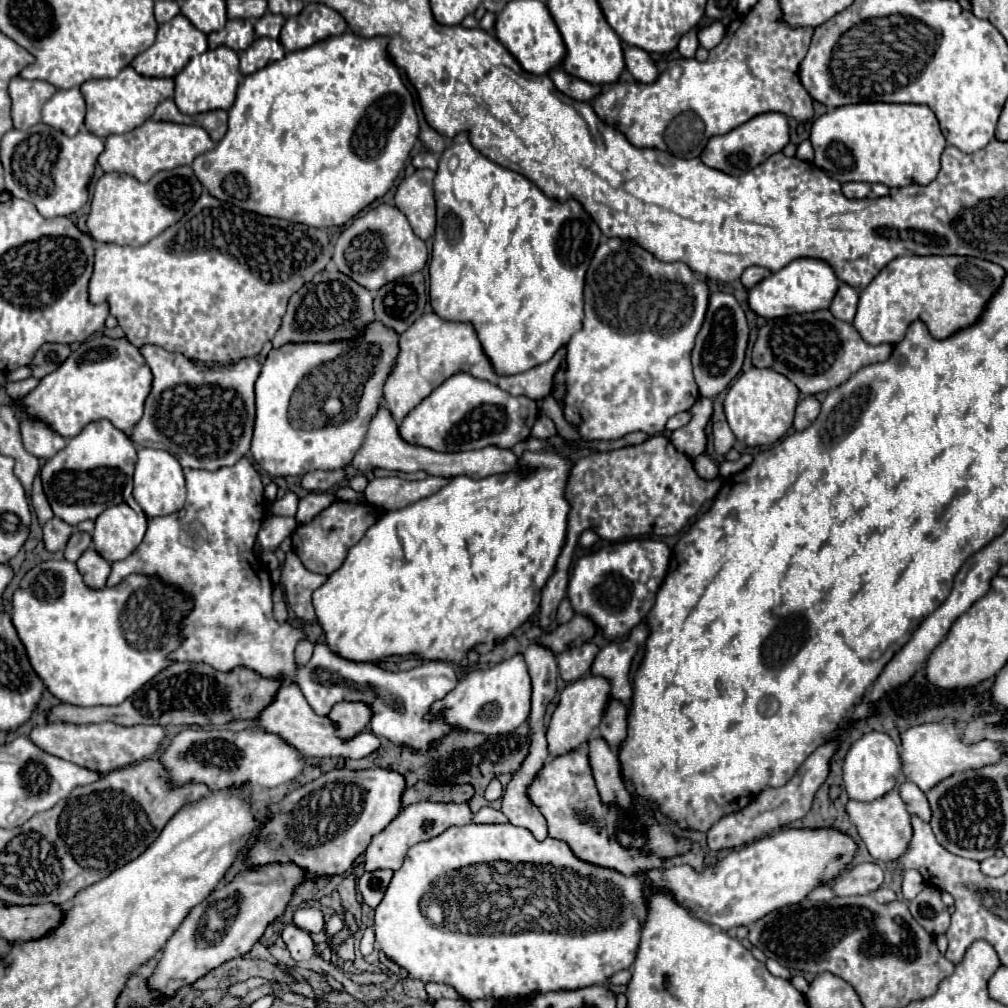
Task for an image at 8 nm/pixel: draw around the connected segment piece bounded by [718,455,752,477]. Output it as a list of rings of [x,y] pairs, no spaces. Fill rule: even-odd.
[[[748,455],[748,461],[736,461],[736,463],[732,463],[732,461],[722,461],[722,463],[718,465],[718,467],[720,467],[720,475],[722,475],[722,477],[730,477],[730,475],[738,473],[740,469],[748,467],[750,461],[752,461],[750,455]]]

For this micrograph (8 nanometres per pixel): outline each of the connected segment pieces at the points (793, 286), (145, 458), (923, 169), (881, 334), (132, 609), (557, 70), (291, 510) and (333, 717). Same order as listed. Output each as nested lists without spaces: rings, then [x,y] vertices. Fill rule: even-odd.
[[[794,259],[784,269],[754,285],[754,289],[748,291],[748,305],[764,319],[786,317],[790,313],[810,313],[814,309],[828,309],[838,285],[840,281],[828,263],[818,259]]]
[[[138,449],[138,461],[134,471],[134,499],[148,517],[170,515],[182,509],[186,499],[186,487],[182,467],[176,457],[160,449]]]
[[[854,103],[836,107],[820,115],[812,123],[810,143],[814,147],[814,165],[826,171],[832,179],[884,183],[890,189],[906,185],[928,185],[940,171],[940,155],[946,147],[946,139],[940,131],[934,111],[926,105],[896,105],[896,103]]]
[[[904,255],[890,261],[862,291],[854,327],[870,345],[902,341],[912,321],[924,321],[934,339],[978,323],[986,301],[1000,289],[1006,271],[992,261],[969,256]]]
[[[44,561],[30,569],[12,597],[12,623],[30,657],[32,669],[42,677],[46,689],[62,703],[94,707],[94,705],[120,705],[126,697],[136,693],[144,683],[170,665],[166,655],[180,645],[178,627],[190,613],[190,603],[174,587],[162,587],[156,577],[130,575],[116,587],[92,591],[84,585],[76,565],[62,561]],[[128,601],[128,641],[124,611]]]
[[[554,67],[548,75],[554,81],[558,91],[562,91],[564,95],[568,95],[576,101],[590,101],[592,97],[596,97],[602,91],[600,85],[592,85],[592,83],[586,83],[578,77],[572,77],[562,67]]]
[[[288,491],[282,499],[274,501],[272,503],[272,513],[274,515],[296,515],[296,509],[298,509],[298,495]]]
[[[336,703],[334,709],[328,713],[330,721],[334,721],[334,729],[338,729],[338,737],[344,741],[360,733],[370,723],[370,707],[364,703]]]

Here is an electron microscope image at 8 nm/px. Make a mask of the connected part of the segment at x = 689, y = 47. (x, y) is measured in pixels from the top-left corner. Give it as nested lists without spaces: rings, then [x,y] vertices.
[[[694,27],[694,29],[690,29],[690,31],[680,39],[678,51],[680,51],[680,55],[684,55],[684,57],[694,57],[696,51],[698,51],[698,47],[700,47],[700,43],[698,43],[698,27]]]

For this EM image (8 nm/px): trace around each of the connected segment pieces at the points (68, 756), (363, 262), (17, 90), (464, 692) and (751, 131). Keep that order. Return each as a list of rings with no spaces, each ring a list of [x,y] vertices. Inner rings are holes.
[[[46,723],[42,727],[34,727],[30,733],[34,745],[44,749],[50,755],[56,755],[64,761],[76,763],[96,773],[110,773],[114,769],[132,765],[152,755],[160,741],[164,739],[164,729],[160,725],[134,725],[122,727],[116,723],[94,723],[94,725],[66,725],[66,723]]]
[[[382,203],[370,209],[366,215],[356,217],[352,225],[342,231],[334,245],[332,259],[336,267],[358,285],[366,287],[368,291],[378,291],[382,285],[404,277],[406,273],[422,271],[428,261],[428,249],[424,241],[414,235],[406,215],[394,205]]]
[[[14,77],[8,93],[12,99],[14,129],[30,129],[40,123],[42,105],[56,93],[56,87],[46,81],[26,81],[22,77]]]
[[[518,653],[502,663],[496,663],[482,671],[470,671],[466,673],[456,689],[452,689],[430,713],[426,713],[426,721],[436,721],[442,717],[442,721],[450,721],[450,725],[462,725],[462,731],[472,733],[510,733],[520,723],[528,719],[530,713],[530,677],[524,663],[524,657]]]
[[[764,113],[764,115],[758,115],[750,121],[746,121],[740,127],[732,129],[726,135],[712,137],[706,145],[706,149],[702,151],[700,159],[702,159],[704,165],[708,165],[712,169],[718,169],[722,173],[744,175],[748,171],[752,171],[756,165],[764,163],[770,155],[780,153],[788,145],[788,141],[790,141],[788,119],[782,113]]]

